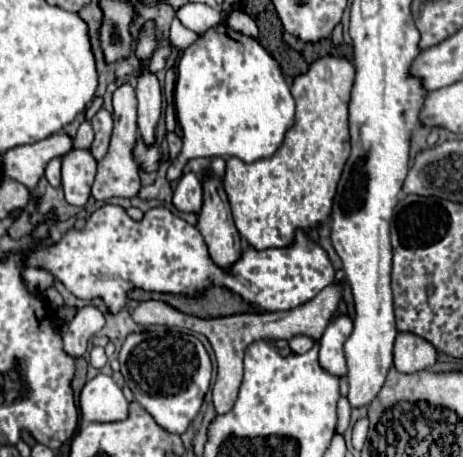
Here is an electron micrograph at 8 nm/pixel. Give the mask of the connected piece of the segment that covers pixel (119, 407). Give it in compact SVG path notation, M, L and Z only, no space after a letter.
M103 373L87 381L81 391L79 405L85 421L113 423L127 419L129 413L129 401L125 399L121 387L113 381L113 377Z

